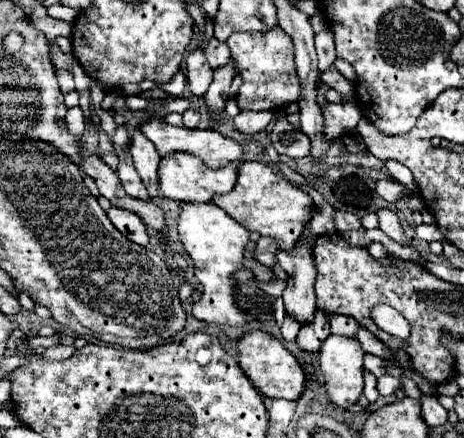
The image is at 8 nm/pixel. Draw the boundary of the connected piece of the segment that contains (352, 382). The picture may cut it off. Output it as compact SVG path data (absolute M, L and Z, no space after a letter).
M330 335L320 349L320 371L328 387L328 401L334 407L348 409L362 395L362 357L364 351L356 339Z

